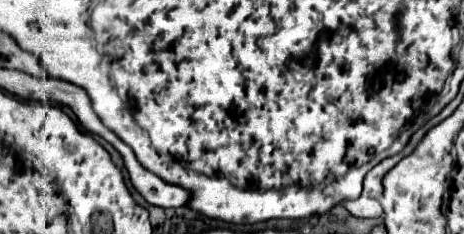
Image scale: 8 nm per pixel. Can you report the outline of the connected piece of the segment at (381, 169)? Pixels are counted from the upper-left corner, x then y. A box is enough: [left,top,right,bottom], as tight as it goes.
[365,155,403,189]

